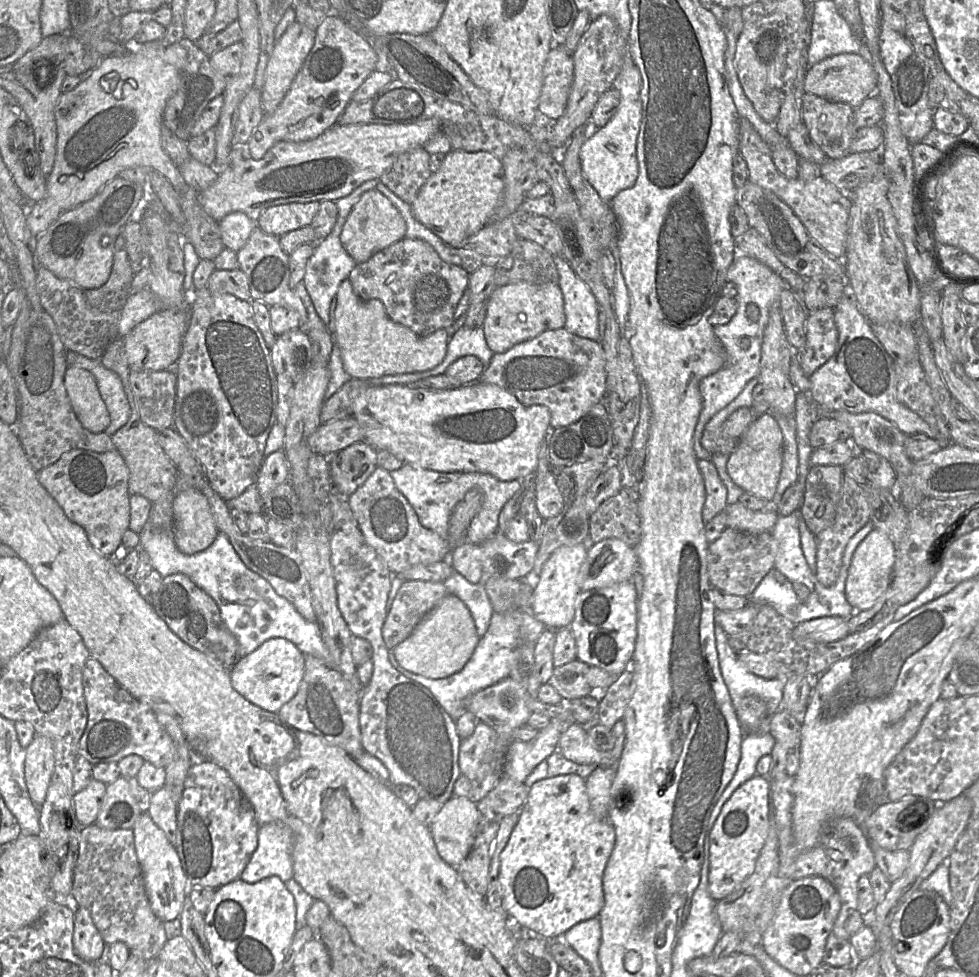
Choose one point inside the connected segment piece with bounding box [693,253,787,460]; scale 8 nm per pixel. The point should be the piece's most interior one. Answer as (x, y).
(758, 288)

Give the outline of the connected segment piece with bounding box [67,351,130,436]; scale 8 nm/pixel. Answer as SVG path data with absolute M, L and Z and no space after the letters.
M67 351L68 366L88 370L95 378L100 395L110 416L110 423L104 433L112 436L123 427L130 416L130 406L120 377L107 369L100 359L90 359Z

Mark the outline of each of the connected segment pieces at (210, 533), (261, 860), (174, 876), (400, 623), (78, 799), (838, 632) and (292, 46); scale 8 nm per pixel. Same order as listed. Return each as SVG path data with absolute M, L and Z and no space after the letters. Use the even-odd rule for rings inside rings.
M196 488L175 496L173 518L174 542L185 555L207 549L219 533L207 498Z
M279 822L259 825L258 845L243 870L240 878L246 883L255 883L270 876L278 876L283 882L293 878L293 834L289 827Z
M142 812L132 827L137 859L152 912L162 921L179 918L188 893L188 881L174 845L148 815Z
M404 581L383 624L387 648L392 650L409 637L421 619L448 594L444 582Z
M90 779L87 786L73 795L74 814L80 827L96 822L102 806L107 784Z
M826 616L795 625L794 636L806 637L818 642L833 642L849 633L848 618Z
M294 21L288 26L282 36L275 41L266 67L265 82L261 89L261 103L265 115L272 114L284 99L294 78L313 47L315 36L316 30L311 30L298 21Z

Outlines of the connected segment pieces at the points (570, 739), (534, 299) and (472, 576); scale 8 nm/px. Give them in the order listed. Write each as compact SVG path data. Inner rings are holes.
M570 723L562 733L558 750L563 756L577 764L596 764L598 766L614 766L611 751L600 751L588 740L586 727L578 723Z
M518 282L504 285L494 290L486 305L487 313L482 327L486 343L494 354L504 353L516 344L565 325L563 294L554 283Z
M470 542L462 543L452 549L449 562L469 582L476 584L482 580L481 546Z

